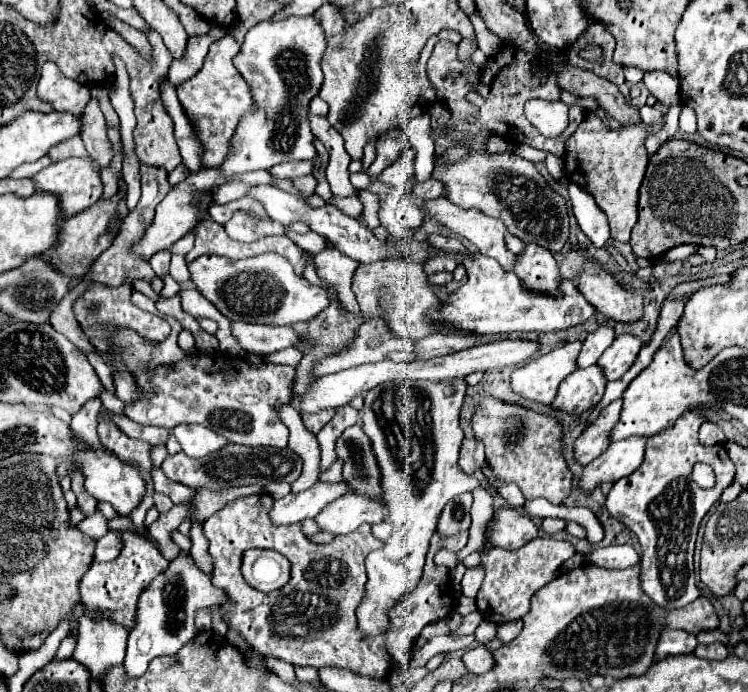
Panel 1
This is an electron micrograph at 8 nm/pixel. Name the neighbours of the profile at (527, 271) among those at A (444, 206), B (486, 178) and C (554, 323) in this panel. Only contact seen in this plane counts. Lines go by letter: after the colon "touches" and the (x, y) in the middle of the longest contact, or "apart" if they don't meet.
A: touches (515, 262)
B: touches (539, 246)
C: touches (536, 290)

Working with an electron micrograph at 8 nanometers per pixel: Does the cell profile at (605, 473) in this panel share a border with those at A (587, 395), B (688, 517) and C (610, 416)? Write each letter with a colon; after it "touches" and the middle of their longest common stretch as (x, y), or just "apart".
A: apart
B: touches (638, 466)
C: touches (599, 455)

